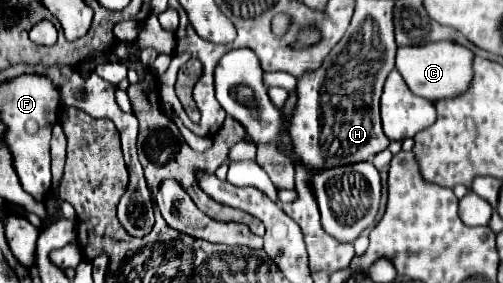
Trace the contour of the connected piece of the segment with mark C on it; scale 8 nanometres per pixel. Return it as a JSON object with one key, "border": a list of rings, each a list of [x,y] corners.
{"border":[[[427,42],[423,46],[401,46],[397,48],[395,60],[395,68],[403,76],[405,84],[413,90],[413,94],[423,96],[431,102],[465,92],[473,76],[473,52],[455,42]]]}

